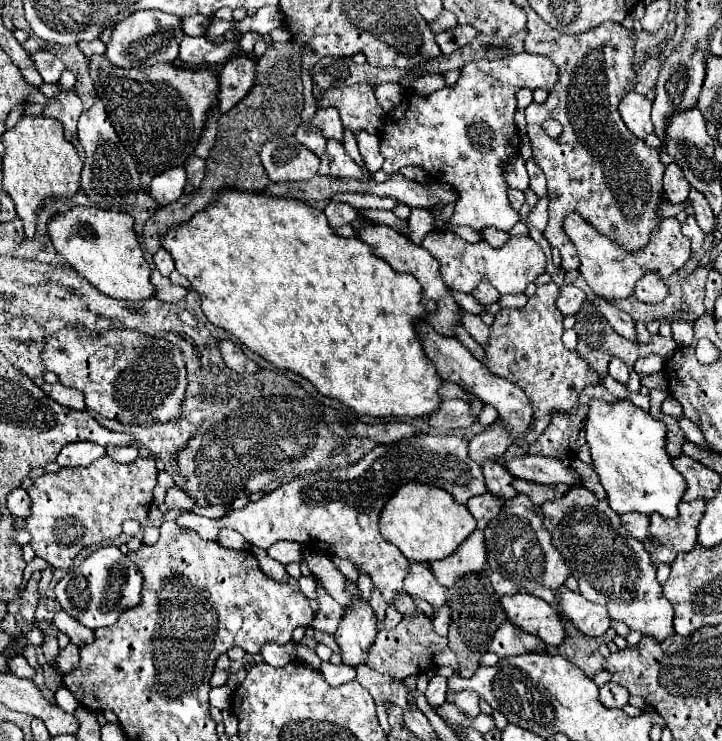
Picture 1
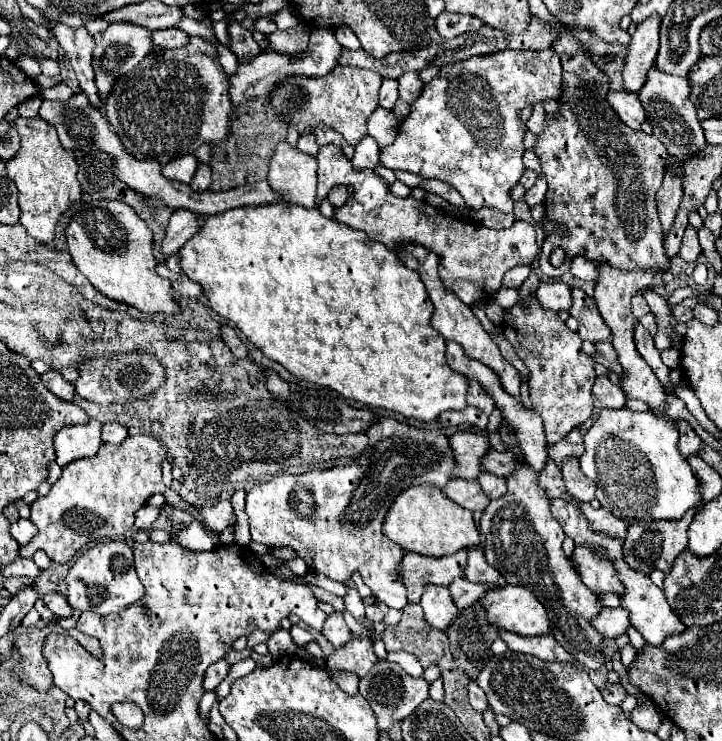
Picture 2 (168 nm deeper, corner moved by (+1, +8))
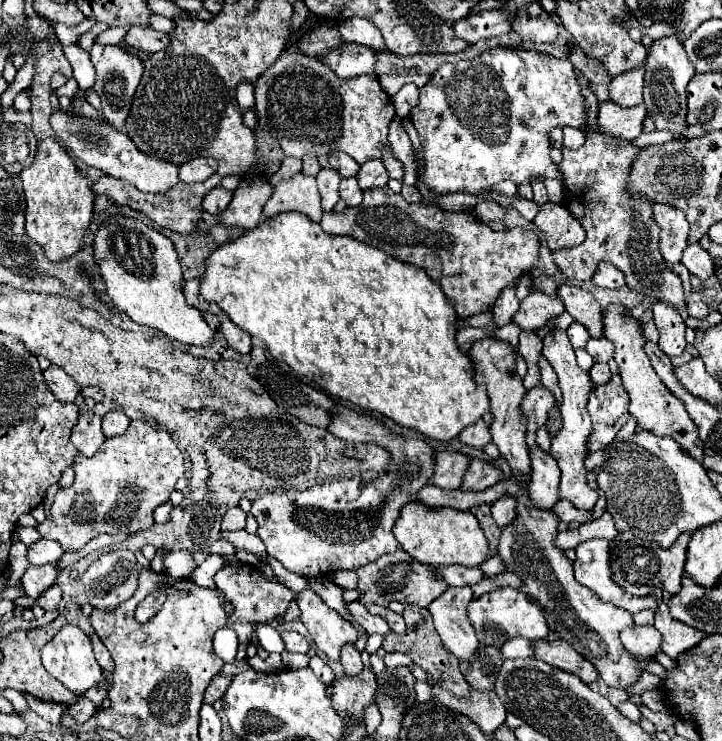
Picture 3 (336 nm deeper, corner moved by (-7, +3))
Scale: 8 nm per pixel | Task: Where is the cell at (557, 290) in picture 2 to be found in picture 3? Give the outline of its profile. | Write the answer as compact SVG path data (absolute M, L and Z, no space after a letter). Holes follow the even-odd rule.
M531 291L523 301L515 317L511 319L523 331L537 331L541 329L551 317L565 313L563 301L559 295L543 295L543 291Z

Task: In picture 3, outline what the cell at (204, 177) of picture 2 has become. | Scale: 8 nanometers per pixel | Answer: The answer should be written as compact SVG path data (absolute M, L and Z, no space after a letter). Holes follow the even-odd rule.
M215 187L213 191L209 191L205 197L203 197L203 209L207 213L221 213L227 209L227 205L231 203L231 197L233 193L223 189L223 187Z

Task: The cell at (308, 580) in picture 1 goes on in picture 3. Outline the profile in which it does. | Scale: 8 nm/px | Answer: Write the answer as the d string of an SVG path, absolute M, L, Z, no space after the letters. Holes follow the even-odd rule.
M359 601L347 603L347 611L353 615L353 619L367 631L367 633L381 633L387 635L391 629L387 627L387 623L376 615L371 615Z

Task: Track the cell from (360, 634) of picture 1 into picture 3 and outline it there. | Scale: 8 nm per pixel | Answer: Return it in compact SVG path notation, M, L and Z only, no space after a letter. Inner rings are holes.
M365 667L359 675L337 675L333 685L333 707L347 721L349 717L363 719L363 707L373 703L375 695L375 671Z

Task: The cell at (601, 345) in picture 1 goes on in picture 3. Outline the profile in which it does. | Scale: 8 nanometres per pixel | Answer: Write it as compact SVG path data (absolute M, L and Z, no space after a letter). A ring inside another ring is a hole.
M559 285L559 297L567 307L567 313L571 313L571 317L575 321L579 321L581 325L587 327L589 335L599 339L603 337L603 313L601 313L601 305L597 303L597 299L593 297L591 291L585 291L581 287L575 285Z

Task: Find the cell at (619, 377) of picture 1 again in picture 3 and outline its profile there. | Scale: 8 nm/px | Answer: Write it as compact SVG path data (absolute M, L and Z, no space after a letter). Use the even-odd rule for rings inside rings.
M607 337L601 339L589 339L587 343L587 353L597 361L597 363L607 363L613 357L613 343Z

